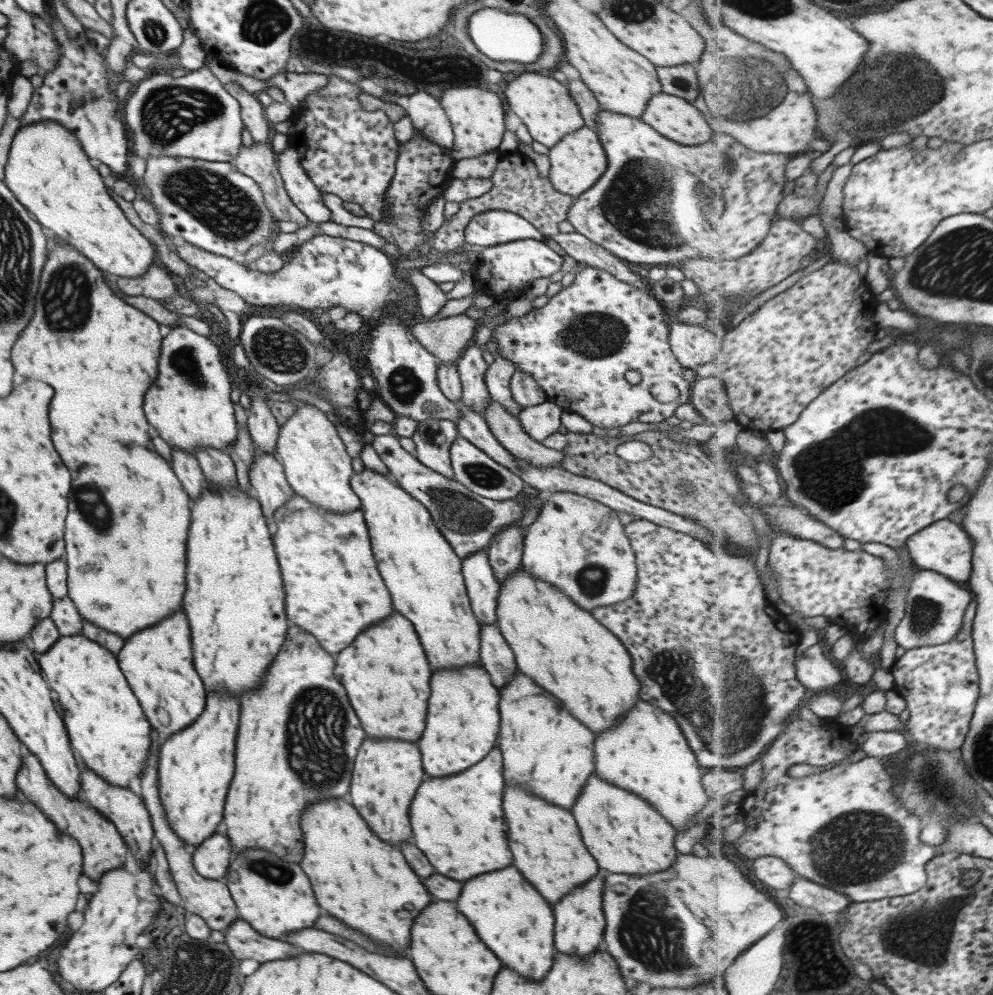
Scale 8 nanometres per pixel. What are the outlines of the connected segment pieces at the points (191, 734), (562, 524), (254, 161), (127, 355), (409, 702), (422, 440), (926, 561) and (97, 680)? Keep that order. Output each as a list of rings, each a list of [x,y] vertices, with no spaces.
[[[207,694],[201,714],[181,730],[167,736],[158,746],[157,792],[169,828],[192,851],[193,868],[209,880],[224,876],[232,847],[221,834],[225,795],[233,777],[235,737],[239,700],[223,694]]]
[[[548,492],[537,516],[524,532],[520,558],[531,578],[549,582],[587,612],[631,598],[637,584],[634,554],[613,509],[573,492]]]
[[[253,143],[251,147],[239,148],[239,154],[233,156],[231,164],[239,171],[239,173],[252,178],[259,186],[261,194],[263,194],[263,202],[267,206],[267,210],[271,212],[271,216],[275,221],[287,221],[295,222],[299,228],[301,226],[307,226],[308,218],[290,201],[285,189],[283,188],[283,182],[281,182],[280,174],[276,167],[275,154],[270,149],[269,145],[259,145]]]
[[[53,242],[53,250],[41,270],[41,282],[35,296],[35,314],[11,348],[11,364],[25,380],[39,380],[53,388],[53,404],[49,404],[51,440],[55,452],[69,470],[77,470],[85,458],[83,466],[101,468],[107,464],[117,464],[119,480],[161,480],[129,474],[129,466],[125,464],[131,450],[135,452],[137,446],[149,450],[151,446],[147,434],[149,426],[141,404],[145,390],[157,378],[157,356],[162,341],[162,336],[157,332],[158,326],[149,316],[113,293],[101,270],[85,259],[79,250],[67,242]]]
[[[391,614],[377,626],[363,630],[351,646],[335,656],[335,674],[367,738],[419,740],[425,726],[431,670],[411,624],[403,616]]]
[[[427,418],[416,424],[416,431],[410,436],[415,445],[416,460],[449,479],[453,479],[453,473],[448,448],[458,436],[455,428],[451,420]]]
[[[941,519],[928,529],[921,530],[906,542],[906,547],[913,560],[921,569],[934,570],[948,576],[955,582],[966,582],[973,574],[973,550],[975,541],[966,532],[961,523],[955,524],[949,519]]]
[[[69,634],[59,636],[47,652],[36,657],[36,663],[41,677],[57,694],[73,754],[109,786],[127,788],[129,780],[139,778],[145,768],[152,728],[119,670],[116,656],[82,634]]]

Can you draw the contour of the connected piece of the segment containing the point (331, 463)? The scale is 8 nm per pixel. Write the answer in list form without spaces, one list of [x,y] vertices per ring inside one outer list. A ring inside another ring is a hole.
[[[305,404],[297,408],[278,429],[276,457],[291,491],[314,506],[319,506],[321,510],[333,514],[359,510],[360,500],[350,488],[351,459],[337,436],[334,423],[327,419],[325,412],[311,404]]]

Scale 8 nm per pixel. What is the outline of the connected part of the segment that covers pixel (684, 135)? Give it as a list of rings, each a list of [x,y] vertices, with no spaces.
[[[663,92],[653,94],[647,101],[640,119],[661,136],[680,145],[707,142],[712,133],[697,108]]]

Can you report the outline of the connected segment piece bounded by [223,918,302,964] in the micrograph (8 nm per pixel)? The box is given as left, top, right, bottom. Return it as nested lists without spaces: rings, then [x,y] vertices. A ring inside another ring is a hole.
[[[235,918],[223,934],[224,942],[237,961],[250,959],[259,964],[295,959],[302,954],[296,946],[287,942],[264,938],[241,918]]]

